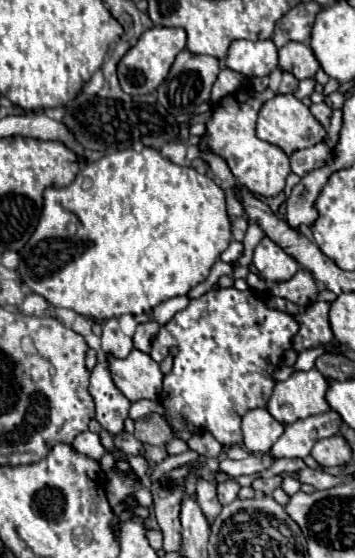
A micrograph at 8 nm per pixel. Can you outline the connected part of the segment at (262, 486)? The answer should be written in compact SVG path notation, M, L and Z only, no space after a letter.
M272 476L272 478L258 478L252 488L258 492L258 494L272 494L276 488L282 486L282 476Z

